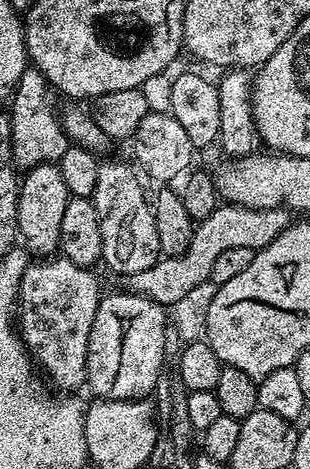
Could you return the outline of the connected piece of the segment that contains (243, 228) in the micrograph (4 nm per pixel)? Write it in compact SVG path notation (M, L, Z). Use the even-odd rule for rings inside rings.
M220 205L212 217L202 219L192 233L192 245L182 255L167 255L158 258L154 265L140 273L121 276L121 290L132 295L143 295L156 301L161 307L170 309L185 297L196 285L209 280L216 257L227 249L252 249L254 252L266 247L292 222L291 212L280 209L248 209L233 205Z

